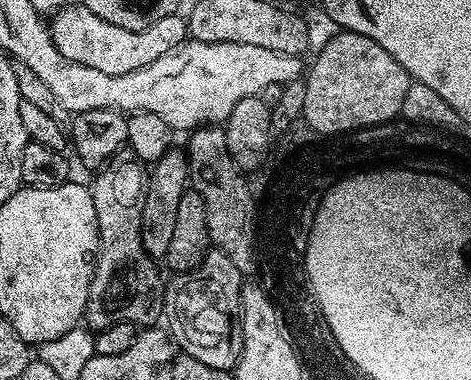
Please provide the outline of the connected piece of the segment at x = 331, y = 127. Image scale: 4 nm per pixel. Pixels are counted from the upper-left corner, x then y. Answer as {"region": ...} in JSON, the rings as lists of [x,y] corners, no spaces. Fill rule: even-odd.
{"region":[[[356,33],[336,34],[320,47],[315,62],[306,70],[302,120],[319,135],[343,135],[349,129],[363,131],[394,122],[403,112],[405,91],[413,83],[411,76],[381,43]]]}

